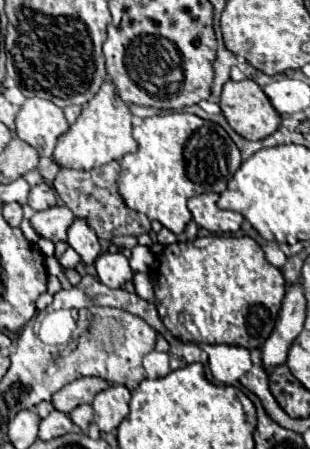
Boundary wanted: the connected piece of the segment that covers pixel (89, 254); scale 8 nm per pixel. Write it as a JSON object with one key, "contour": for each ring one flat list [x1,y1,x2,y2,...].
{"contour":[[76,219,72,223,72,227,68,229,68,245,80,255,84,265,92,265,96,261,96,257,100,255,100,243,96,233,92,233,92,229,88,227,86,221]]}

